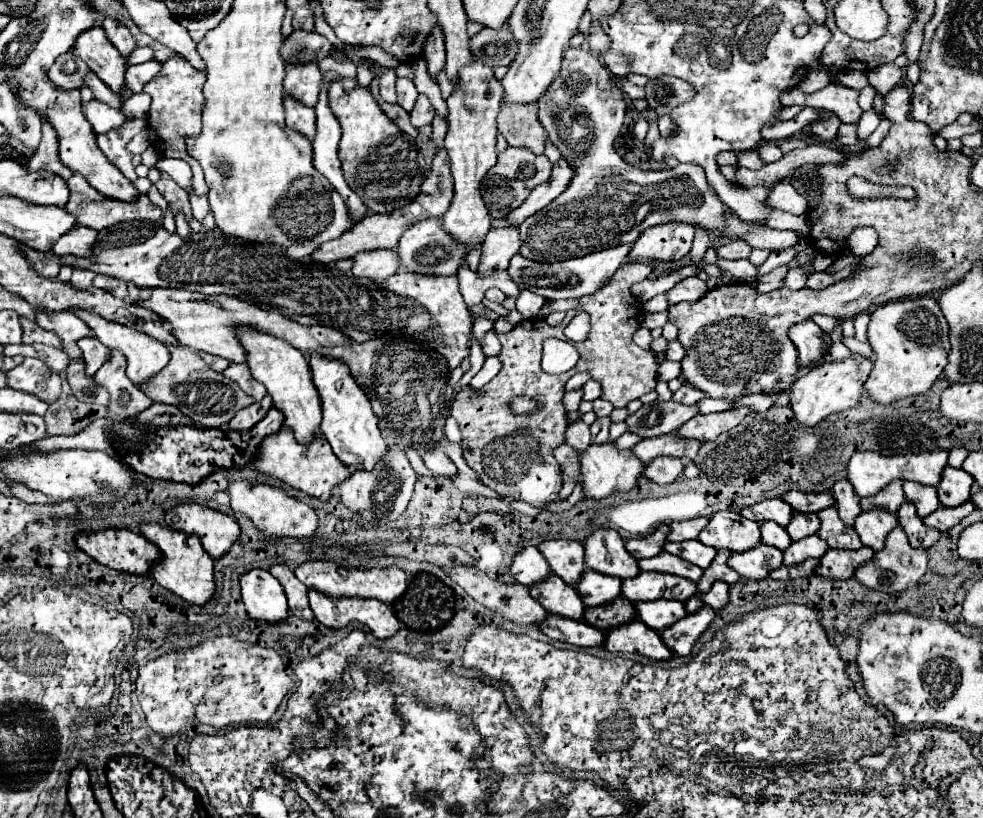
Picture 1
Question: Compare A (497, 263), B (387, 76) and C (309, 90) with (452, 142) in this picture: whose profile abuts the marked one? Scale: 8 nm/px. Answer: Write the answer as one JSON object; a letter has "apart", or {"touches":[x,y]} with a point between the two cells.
{"A":{"touches":[485,236]},"B":"apart","C":"apart"}

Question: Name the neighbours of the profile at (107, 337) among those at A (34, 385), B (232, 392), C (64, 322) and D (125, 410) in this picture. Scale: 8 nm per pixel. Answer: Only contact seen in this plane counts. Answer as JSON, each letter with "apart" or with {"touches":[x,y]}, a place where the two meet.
{"A":"apart","B":{"touches":[162,369]},"C":{"touches":[85,322]},"D":{"touches":[125,367]}}

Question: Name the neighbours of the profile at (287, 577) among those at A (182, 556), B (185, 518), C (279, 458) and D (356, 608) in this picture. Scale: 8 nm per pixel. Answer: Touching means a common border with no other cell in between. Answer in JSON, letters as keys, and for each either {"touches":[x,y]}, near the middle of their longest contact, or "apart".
{"A":"apart","B":"apart","C":"apart","D":{"touches":[310,605]}}

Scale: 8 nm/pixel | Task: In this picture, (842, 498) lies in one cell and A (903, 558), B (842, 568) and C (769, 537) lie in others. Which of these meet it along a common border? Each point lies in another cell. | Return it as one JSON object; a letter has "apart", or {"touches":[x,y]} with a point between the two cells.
{"A":"apart","B":"apart","C":"apart"}

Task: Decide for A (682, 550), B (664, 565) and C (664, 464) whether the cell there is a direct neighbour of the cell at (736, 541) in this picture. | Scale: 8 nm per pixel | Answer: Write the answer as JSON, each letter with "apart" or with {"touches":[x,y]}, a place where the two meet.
{"A":{"touches":[706,544]},"B":"apart","C":"apart"}

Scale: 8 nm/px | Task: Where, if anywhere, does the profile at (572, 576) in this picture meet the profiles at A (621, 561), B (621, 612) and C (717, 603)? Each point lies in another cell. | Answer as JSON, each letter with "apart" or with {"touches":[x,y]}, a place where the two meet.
{"A":{"touches":[584,554]},"B":"apart","C":"apart"}

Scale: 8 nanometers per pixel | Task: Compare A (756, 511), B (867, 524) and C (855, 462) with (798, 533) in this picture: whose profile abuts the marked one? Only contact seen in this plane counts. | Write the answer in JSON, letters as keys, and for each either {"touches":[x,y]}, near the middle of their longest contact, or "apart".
{"A":{"touches":[790,520]},"B":"apart","C":"apart"}

